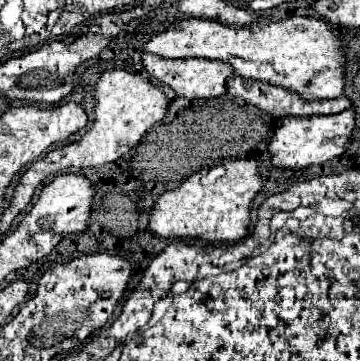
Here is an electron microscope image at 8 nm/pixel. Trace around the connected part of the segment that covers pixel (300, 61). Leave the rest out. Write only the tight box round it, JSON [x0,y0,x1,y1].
[142,16,344,100]

